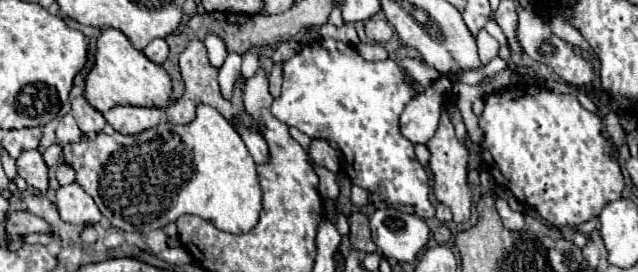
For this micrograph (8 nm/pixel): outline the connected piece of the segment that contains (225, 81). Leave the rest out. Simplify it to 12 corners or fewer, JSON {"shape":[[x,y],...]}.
{"shape":[[231,52],[219,72],[219,86],[231,98],[241,74],[241,54]]}

